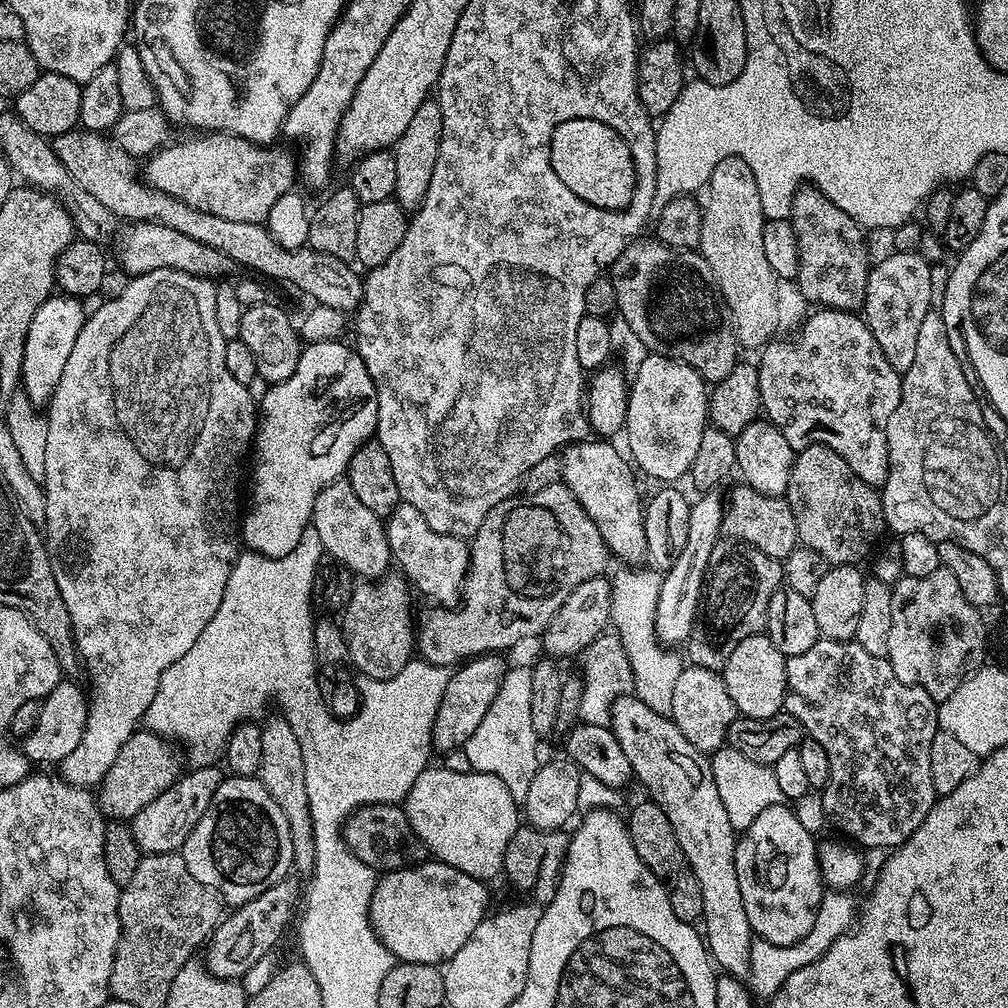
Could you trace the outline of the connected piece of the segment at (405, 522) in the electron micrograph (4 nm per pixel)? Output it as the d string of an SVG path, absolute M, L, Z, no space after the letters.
M403 502L386 518L384 529L395 567L401 568L399 571L407 583L415 591L417 588L422 595L429 596L433 605L455 608L462 599L464 579L468 573L469 541L459 536L438 534L438 530L430 530L430 522L426 522L426 518L422 518L422 514L414 510L414 506Z

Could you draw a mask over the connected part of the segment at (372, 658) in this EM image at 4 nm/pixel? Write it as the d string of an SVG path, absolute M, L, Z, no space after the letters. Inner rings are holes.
M385 575L375 582L364 582L353 587L352 597L342 608L342 627L344 637L348 643L348 659L355 671L361 676L368 676L372 680L389 680L394 678L413 659L416 643L416 629L414 627L414 612L412 616L412 600L408 597L410 588L399 575Z

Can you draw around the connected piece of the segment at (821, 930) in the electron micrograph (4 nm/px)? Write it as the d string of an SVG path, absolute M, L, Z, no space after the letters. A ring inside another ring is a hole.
M844 890L825 891L818 910L818 918L814 918L814 930L810 930L806 938L790 946L774 946L774 942L753 939L750 946L750 970L746 982L755 997L761 996L761 1001L764 1002L771 1000L774 994L778 994L778 990L782 990L786 978L790 978L794 970L802 970L802 966L810 966L818 958L822 958L822 954L826 954L830 945L853 927L858 916L858 904L848 896L851 895Z

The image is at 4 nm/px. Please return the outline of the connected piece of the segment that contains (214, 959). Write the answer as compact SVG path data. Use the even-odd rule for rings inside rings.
M285 878L278 881L270 890L258 894L258 898L233 907L232 913L229 916L227 913L221 919L207 945L207 948L209 947L208 956L206 955L208 971L223 980L240 980L283 938L288 923L291 920L293 923L294 913L302 896L302 884L292 879ZM292 911L294 911L293 916Z

